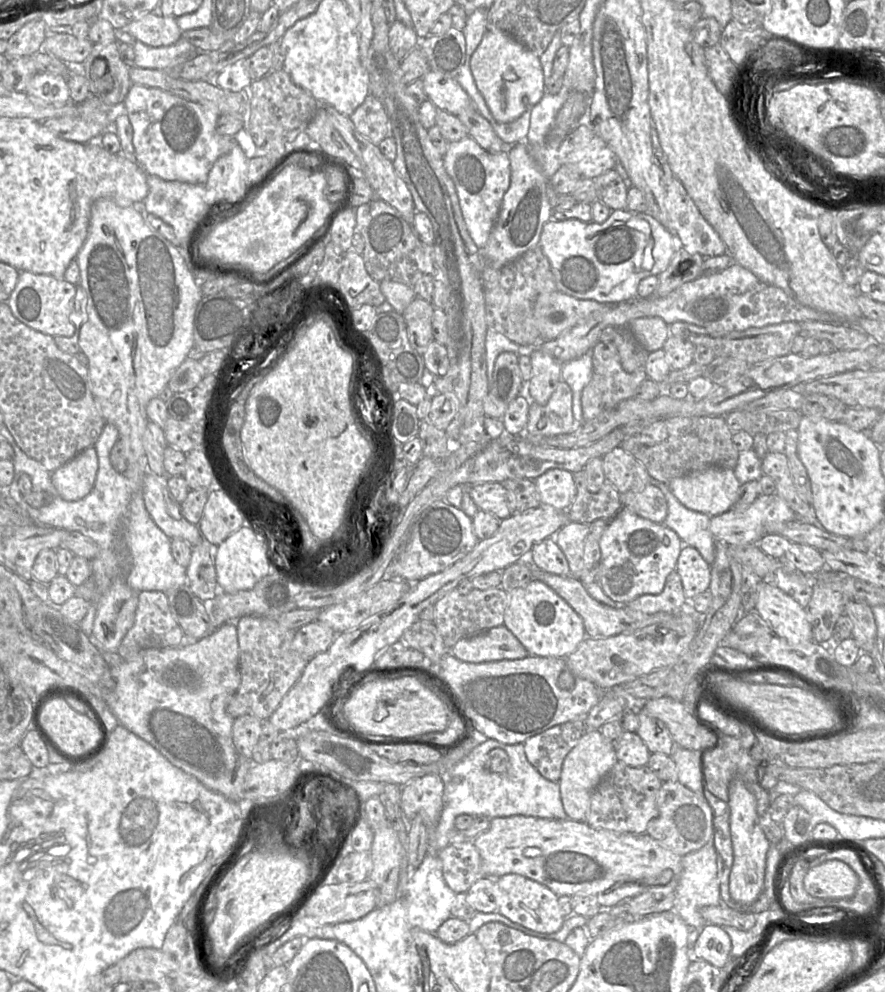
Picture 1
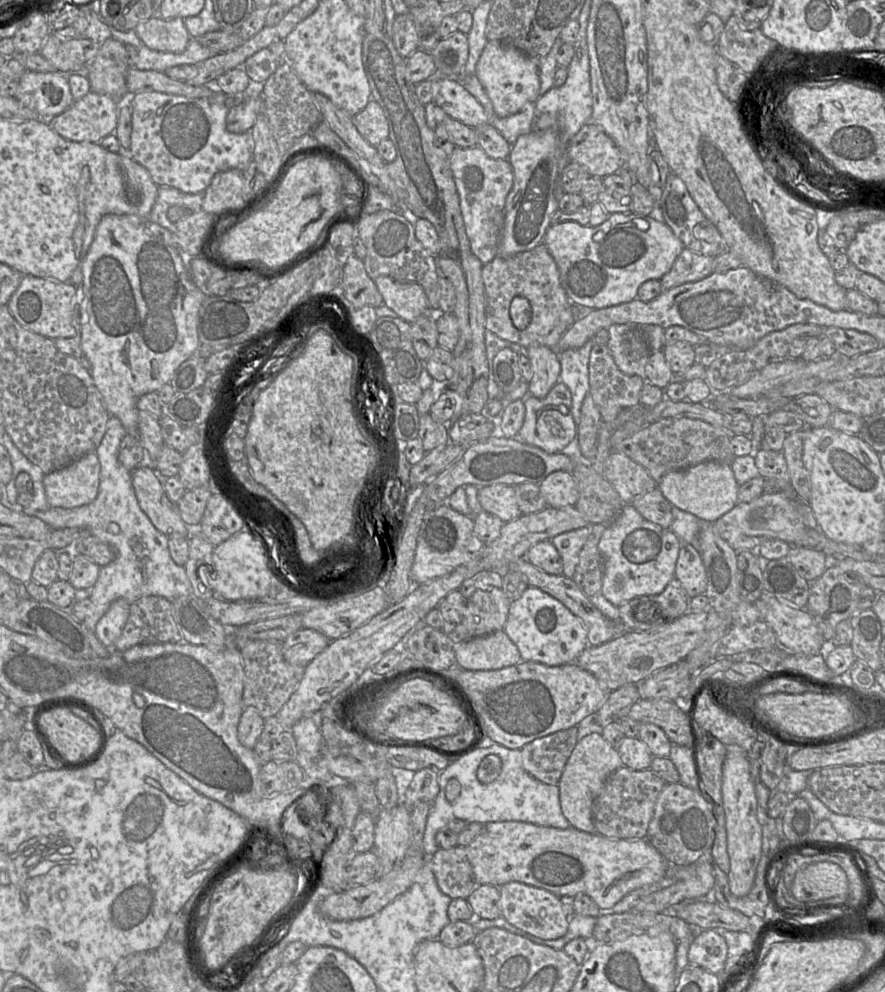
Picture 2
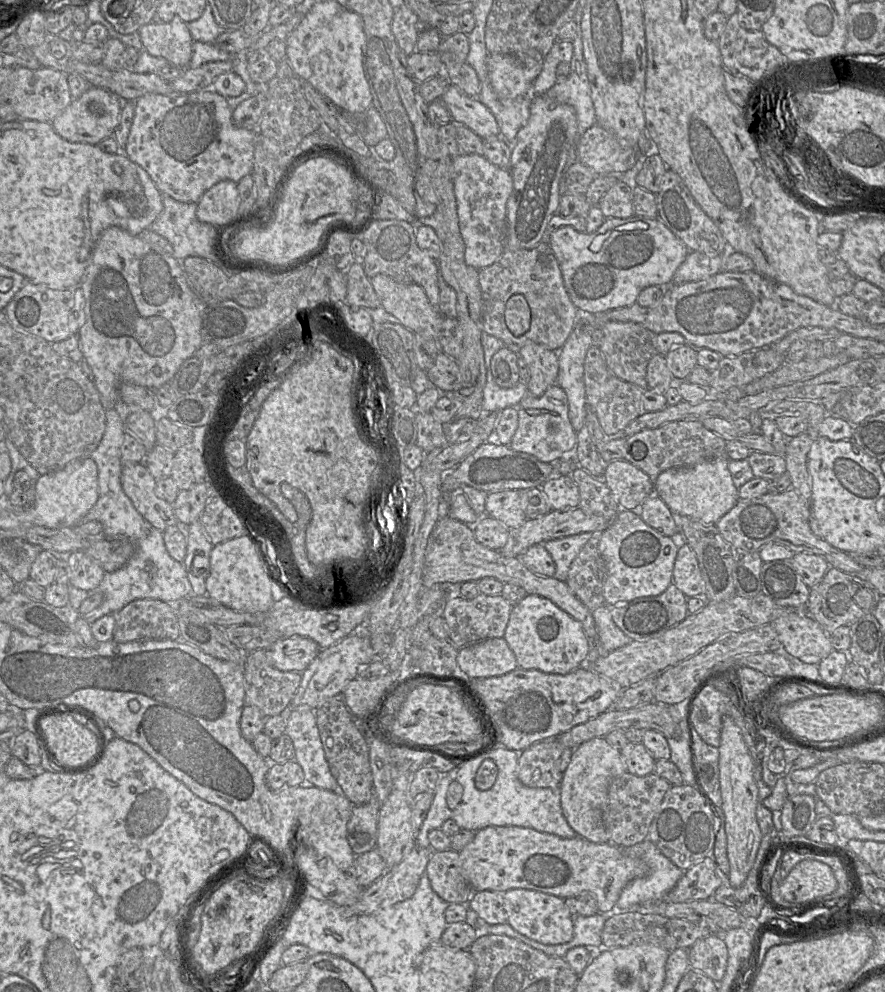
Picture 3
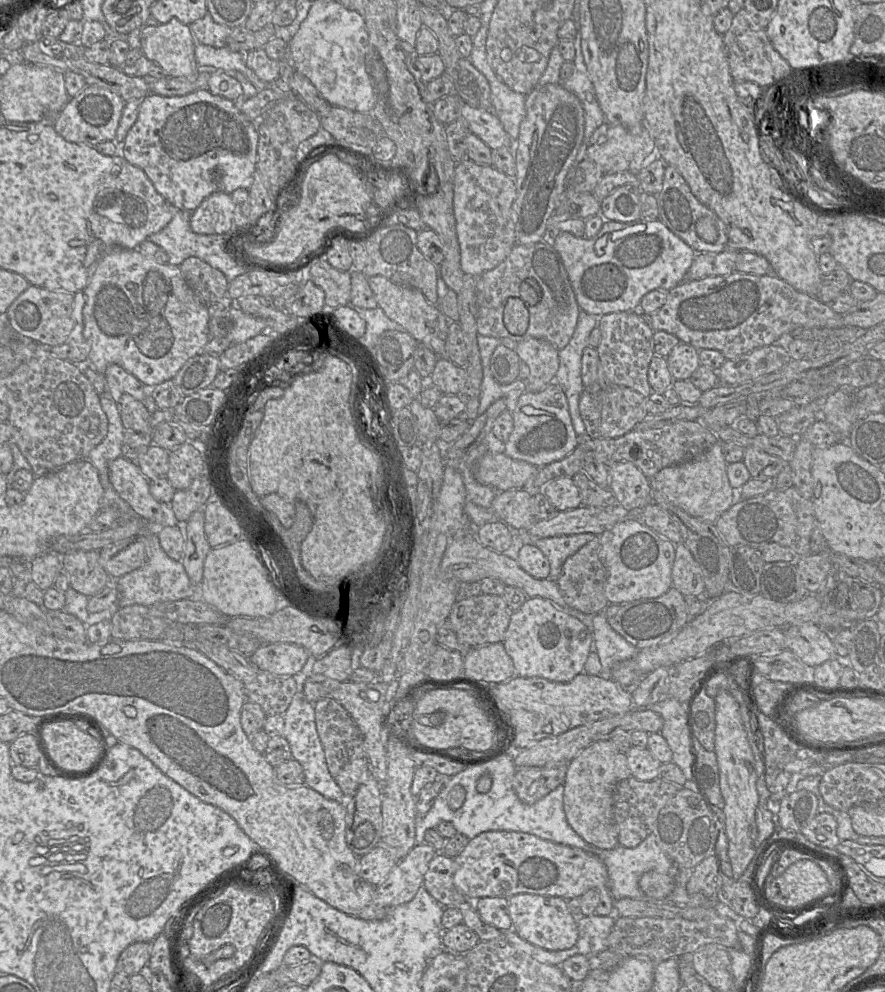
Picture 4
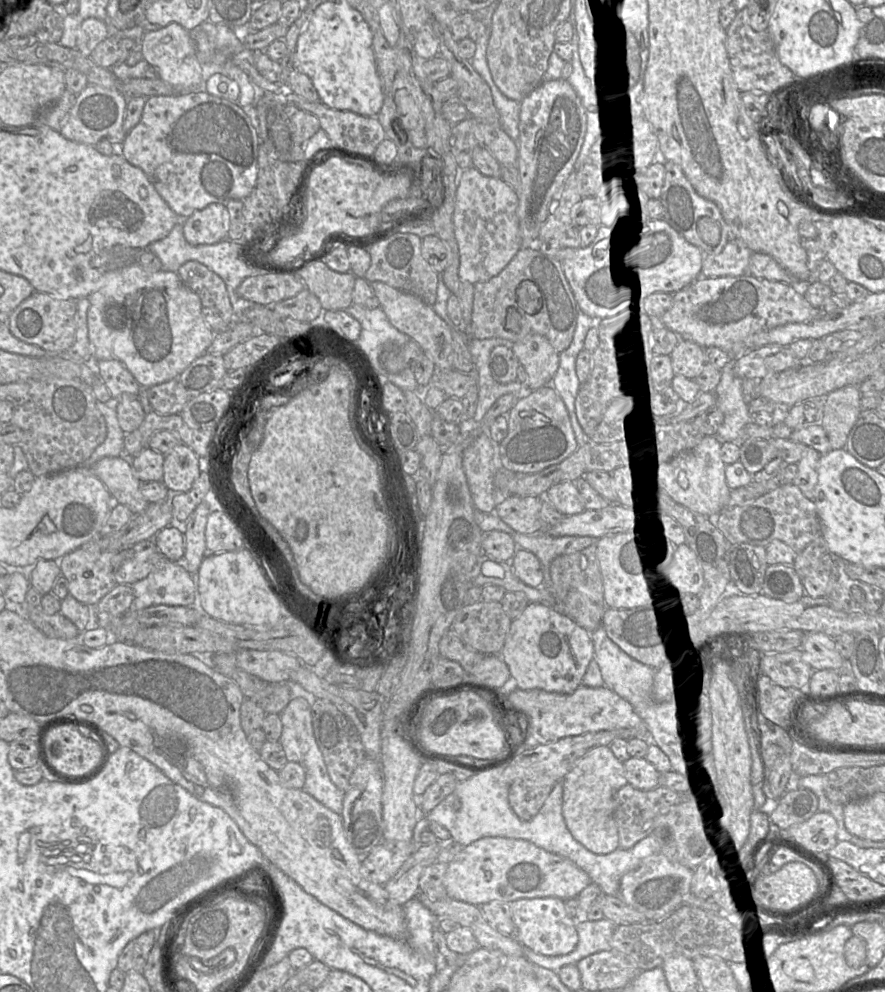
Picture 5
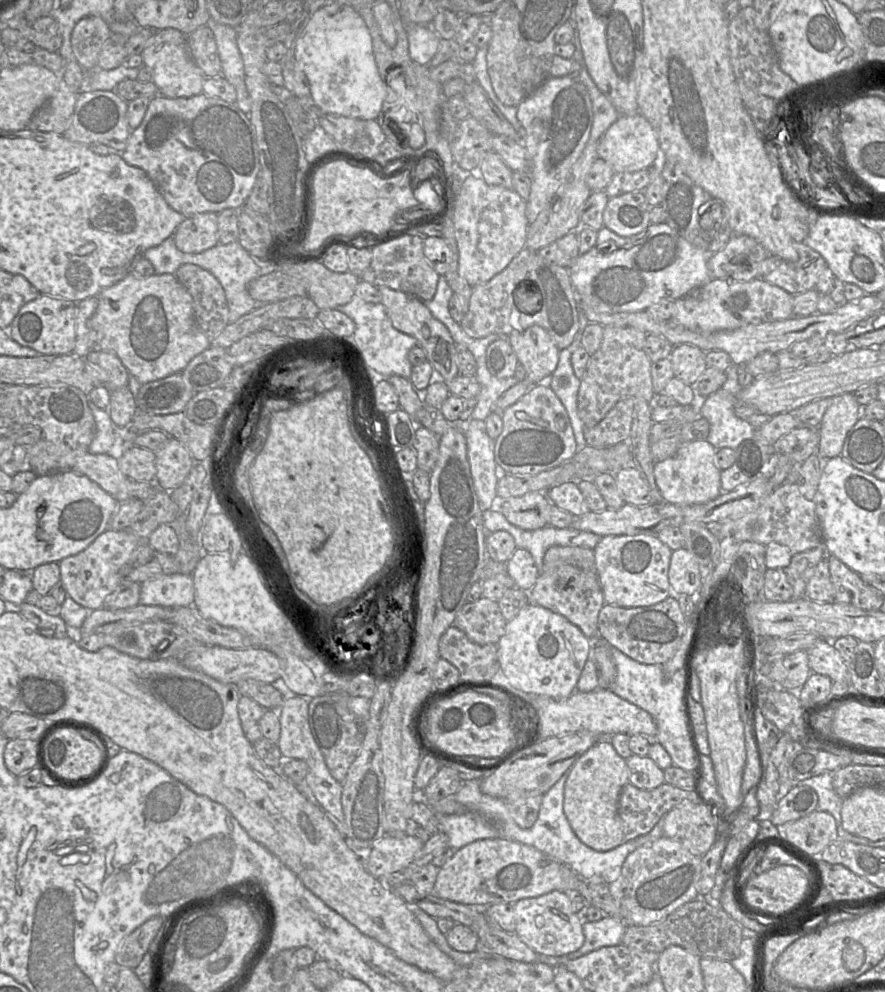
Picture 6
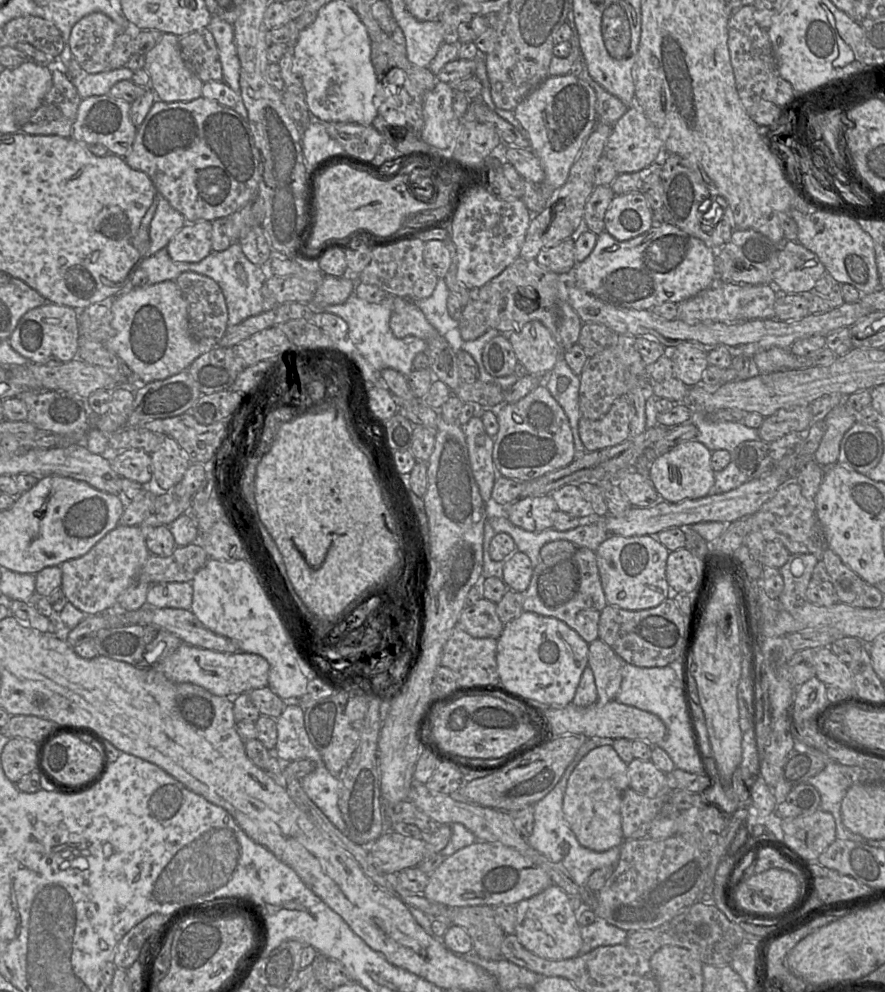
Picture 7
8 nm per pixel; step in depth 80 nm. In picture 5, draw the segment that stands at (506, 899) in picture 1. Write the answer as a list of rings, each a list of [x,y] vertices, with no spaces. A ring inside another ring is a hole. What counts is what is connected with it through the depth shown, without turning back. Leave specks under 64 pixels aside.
[[[558,897],[523,898],[510,903],[516,926],[516,939],[534,952],[547,955],[565,955],[579,943],[577,922],[568,912],[566,900]]]

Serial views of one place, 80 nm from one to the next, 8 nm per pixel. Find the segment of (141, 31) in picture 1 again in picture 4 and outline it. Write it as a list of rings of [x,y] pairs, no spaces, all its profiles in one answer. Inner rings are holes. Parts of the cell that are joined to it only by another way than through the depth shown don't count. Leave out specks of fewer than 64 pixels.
[[[177,18],[166,24],[146,26],[141,33],[142,55],[164,69],[169,77],[192,76],[198,71],[195,59],[196,40],[190,27],[181,23]]]

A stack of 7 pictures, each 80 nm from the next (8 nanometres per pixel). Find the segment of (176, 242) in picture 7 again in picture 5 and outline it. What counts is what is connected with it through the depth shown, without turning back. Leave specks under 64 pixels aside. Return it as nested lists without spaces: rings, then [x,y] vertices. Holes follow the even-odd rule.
[[[213,203],[184,220],[183,235],[191,245],[216,244],[227,239],[229,224],[226,206]]]

